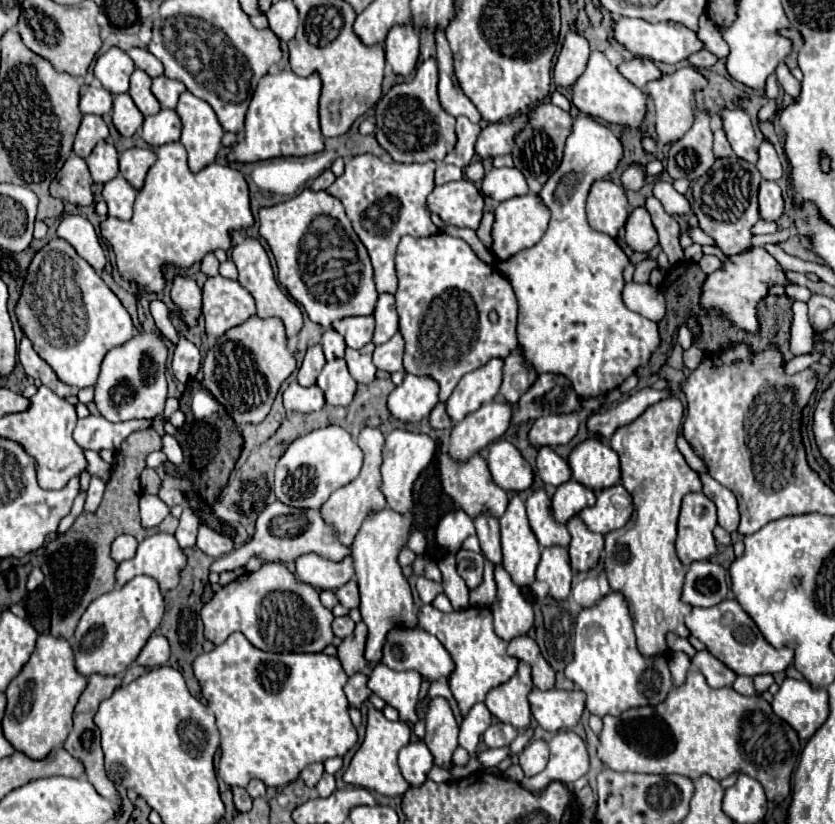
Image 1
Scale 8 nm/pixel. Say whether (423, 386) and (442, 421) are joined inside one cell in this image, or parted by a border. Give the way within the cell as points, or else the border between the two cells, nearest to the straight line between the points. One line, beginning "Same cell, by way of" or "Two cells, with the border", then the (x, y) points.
Two cells, with the border (428, 419), (429, 415), (432, 413), (432, 410), (436, 407), (436, 404), (438, 404), (439, 401)

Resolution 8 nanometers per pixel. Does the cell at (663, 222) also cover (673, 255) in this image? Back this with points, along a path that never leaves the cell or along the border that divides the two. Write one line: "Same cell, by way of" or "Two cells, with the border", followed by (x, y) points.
Same cell, by way of (665, 239)

